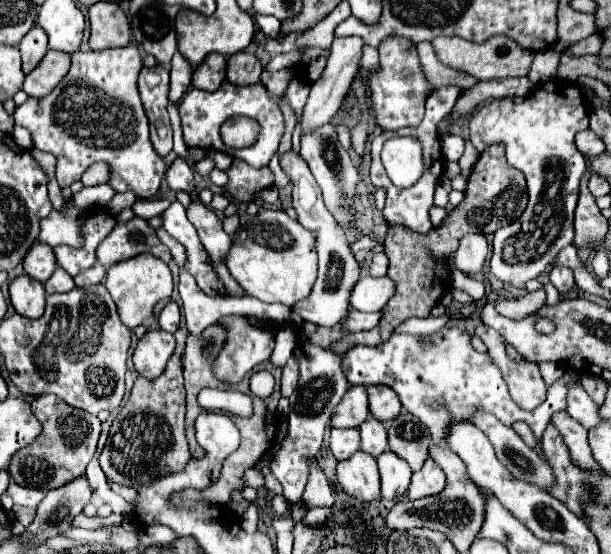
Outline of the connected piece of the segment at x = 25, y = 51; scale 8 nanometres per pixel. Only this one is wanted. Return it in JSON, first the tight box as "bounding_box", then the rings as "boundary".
{"bounding_box":[18,26,48,74],"boundary":[[[34,26],[18,44],[20,52],[22,52],[22,70],[24,74],[30,74],[38,62],[42,60],[42,56],[48,50],[48,42],[46,42],[46,32],[40,26]]]}

